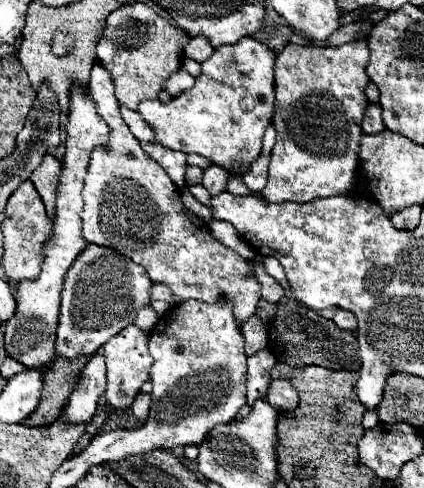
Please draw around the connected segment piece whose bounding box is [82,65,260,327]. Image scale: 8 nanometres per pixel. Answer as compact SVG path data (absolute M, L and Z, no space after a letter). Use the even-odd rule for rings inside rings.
M94 65L88 89L92 91L98 113L110 125L110 143L108 147L98 147L90 159L86 185L82 189L84 239L110 247L142 265L152 283L170 287L176 307L188 299L204 303L230 299L236 325L242 327L252 317L260 299L260 283L254 277L252 263L218 243L208 225L184 209L178 187L138 145L138 139L124 123L118 109L120 103L114 97L112 77L108 77L104 67Z

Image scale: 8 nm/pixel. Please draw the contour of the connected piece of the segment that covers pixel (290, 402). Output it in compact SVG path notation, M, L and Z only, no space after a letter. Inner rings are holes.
M274 379L270 383L266 401L276 409L276 411L294 411L298 407L298 395L296 389L288 379Z

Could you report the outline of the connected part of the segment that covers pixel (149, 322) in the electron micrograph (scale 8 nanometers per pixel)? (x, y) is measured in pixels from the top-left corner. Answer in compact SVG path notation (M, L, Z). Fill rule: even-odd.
M144 307L136 313L136 319L134 319L134 325L142 331L152 331L154 325L158 321L158 313L152 309L152 307Z

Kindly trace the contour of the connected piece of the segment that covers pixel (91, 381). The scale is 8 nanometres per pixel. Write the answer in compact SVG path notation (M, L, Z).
M94 353L86 363L76 389L70 395L70 403L64 407L62 415L70 423L86 423L94 417L100 395L104 395L106 387L106 367L104 355Z

